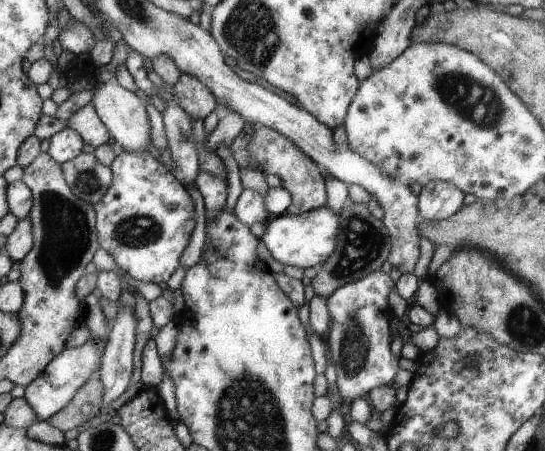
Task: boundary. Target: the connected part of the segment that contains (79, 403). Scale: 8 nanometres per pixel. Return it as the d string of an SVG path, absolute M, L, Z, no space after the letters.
M90 378L71 398L71 401L46 421L61 432L80 426L98 415L103 393L102 383Z

